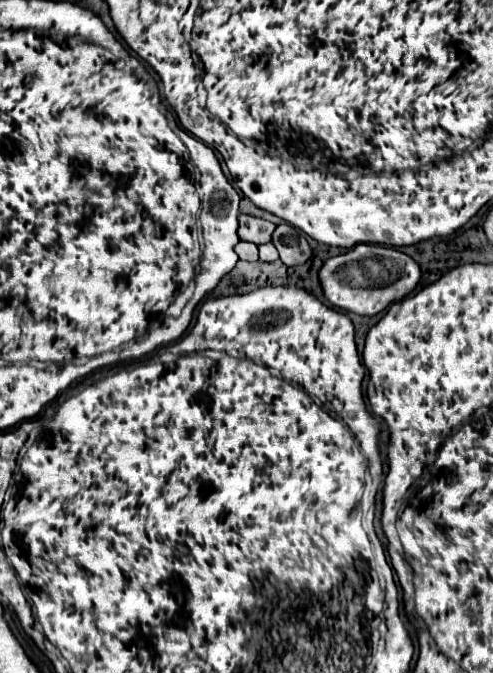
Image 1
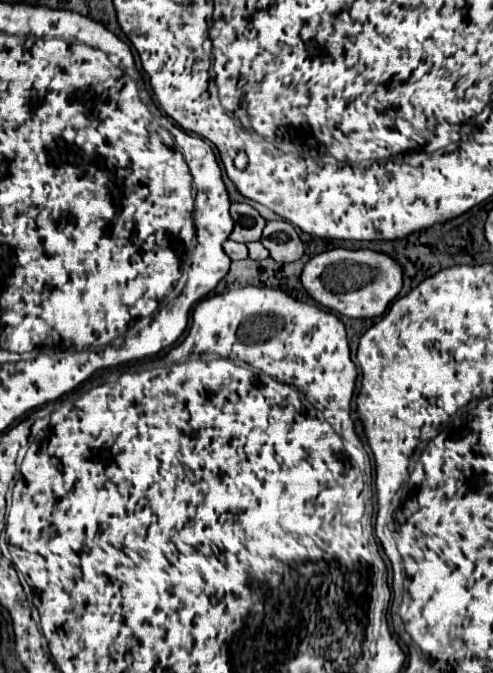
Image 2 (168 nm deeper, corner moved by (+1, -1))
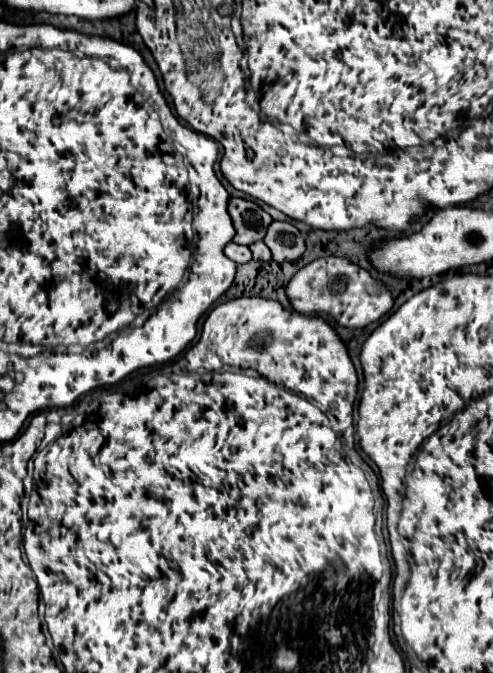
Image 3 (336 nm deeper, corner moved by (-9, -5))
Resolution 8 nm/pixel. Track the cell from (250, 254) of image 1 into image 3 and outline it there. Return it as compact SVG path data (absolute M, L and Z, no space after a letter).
M228 242L224 246L224 254L236 262L236 264L246 264L248 260L252 260L252 252L248 246L240 246L240 244L234 244L234 242Z

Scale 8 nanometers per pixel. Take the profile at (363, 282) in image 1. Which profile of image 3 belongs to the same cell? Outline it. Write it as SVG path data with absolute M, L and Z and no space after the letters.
M318 258L300 268L286 286L286 296L298 314L328 314L338 326L364 328L370 322L380 320L392 308L390 290L374 280L364 268L352 264L346 258Z

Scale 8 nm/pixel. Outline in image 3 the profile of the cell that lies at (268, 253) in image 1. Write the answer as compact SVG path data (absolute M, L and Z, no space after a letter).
M254 242L254 244L250 244L248 246L250 248L250 252L252 252L252 260L270 260L272 256L270 256L270 252L268 252L268 246L264 244L264 242Z

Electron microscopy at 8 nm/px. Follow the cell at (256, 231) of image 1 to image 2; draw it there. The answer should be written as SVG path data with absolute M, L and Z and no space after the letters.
M232 204L230 214L234 218L234 230L230 234L230 240L234 242L258 242L262 236L262 230L266 226L266 220L248 204Z

